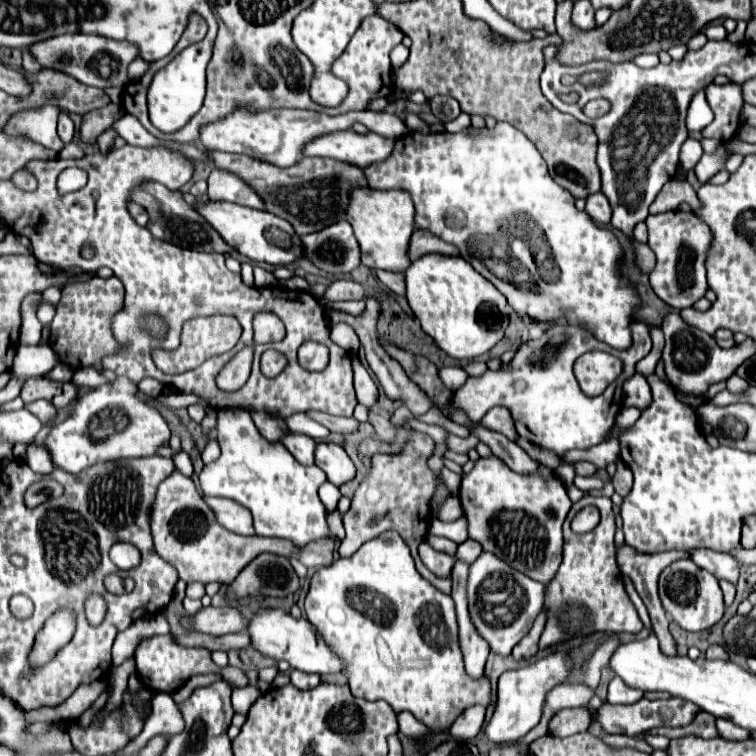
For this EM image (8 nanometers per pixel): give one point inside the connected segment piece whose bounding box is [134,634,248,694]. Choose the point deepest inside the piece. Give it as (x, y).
(162, 665)

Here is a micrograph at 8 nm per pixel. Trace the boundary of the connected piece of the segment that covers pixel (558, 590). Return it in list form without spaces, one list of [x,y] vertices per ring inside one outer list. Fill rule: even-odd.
[[[584,496],[568,512],[568,518],[564,522],[564,560],[556,578],[546,586],[544,610],[548,612],[548,622],[540,638],[540,648],[566,642],[574,636],[588,636],[592,632],[638,634],[644,628],[632,600],[624,590],[622,574],[616,564],[614,530],[616,526],[614,526],[614,512],[612,512],[610,498]],[[588,504],[594,504],[600,510],[600,524],[592,532],[584,536],[576,536],[570,530],[570,522]]]

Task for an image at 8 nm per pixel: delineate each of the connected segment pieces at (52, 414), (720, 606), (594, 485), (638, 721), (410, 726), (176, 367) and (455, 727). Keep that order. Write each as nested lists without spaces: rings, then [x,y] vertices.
[[[48,400],[30,402],[30,404],[26,404],[26,410],[30,410],[34,416],[38,416],[42,420],[42,424],[48,424],[56,418],[56,408]]]
[[[678,560],[660,574],[660,600],[670,620],[688,632],[712,628],[724,616],[724,600],[718,580],[702,568],[694,566],[692,560]]]
[[[576,475],[573,484],[584,493],[587,493],[592,489],[601,489],[604,486],[604,483],[594,476],[583,477]]]
[[[668,698],[668,700],[638,700],[630,706],[612,706],[604,702],[592,722],[598,722],[604,734],[626,734],[626,736],[640,736],[658,726],[688,726],[698,712],[698,706],[692,702],[684,702],[684,698]]]
[[[398,712],[396,714],[398,718],[398,730],[406,736],[412,736],[412,738],[418,738],[418,736],[424,736],[424,734],[430,734],[430,730],[418,722],[410,712]]]
[[[200,316],[200,318],[196,318],[196,324],[182,326],[180,346],[176,350],[156,348],[156,350],[152,350],[152,358],[154,358],[154,364],[160,370],[164,370],[166,374],[180,374],[180,372],[200,366],[210,356],[224,354],[224,352],[232,350],[238,342],[240,334],[242,334],[242,328],[236,322],[236,318],[232,318],[232,316]]]
[[[482,706],[468,708],[450,726],[450,730],[448,730],[450,736],[454,740],[472,740],[472,738],[476,738],[480,728],[482,728],[482,724],[484,724],[484,716],[486,716],[486,710]]]

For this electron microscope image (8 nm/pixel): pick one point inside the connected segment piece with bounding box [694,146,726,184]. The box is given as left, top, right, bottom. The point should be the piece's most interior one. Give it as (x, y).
(709, 165)

